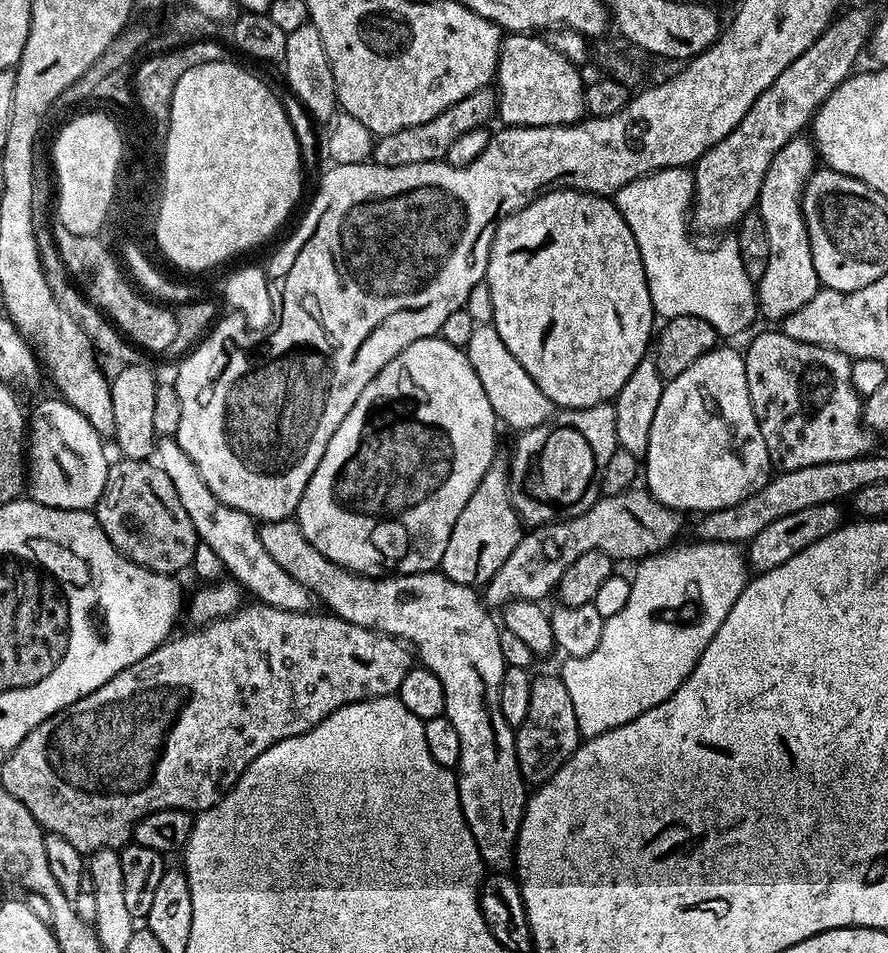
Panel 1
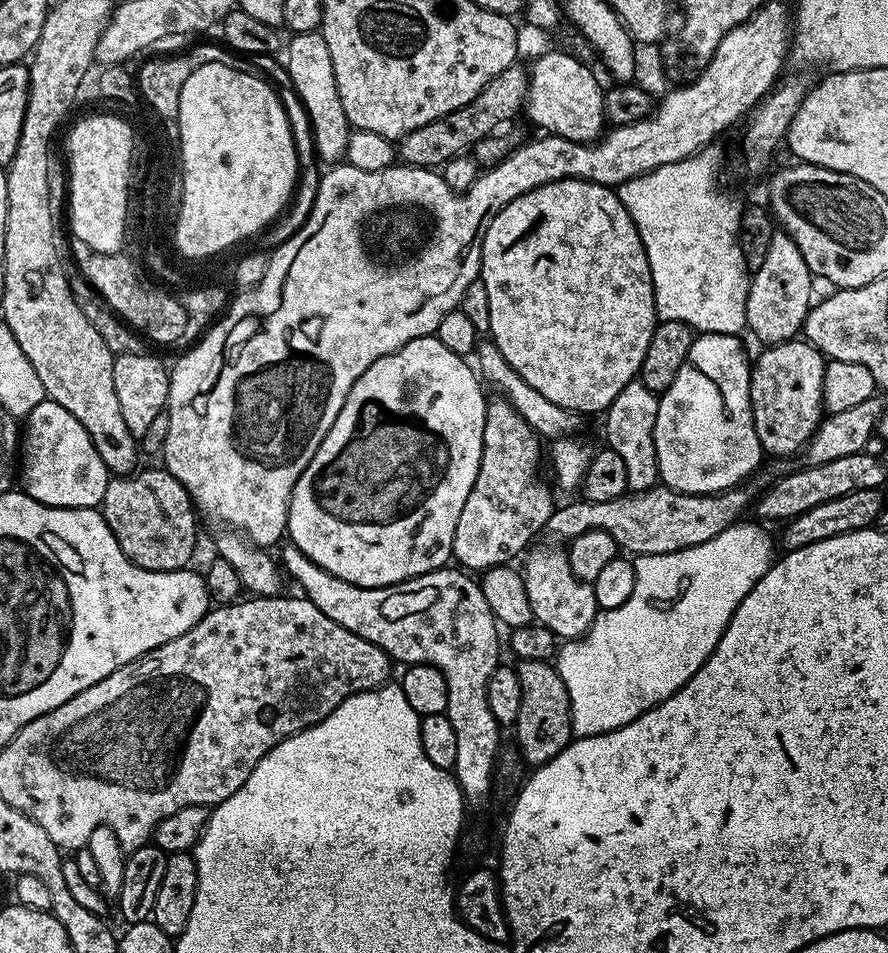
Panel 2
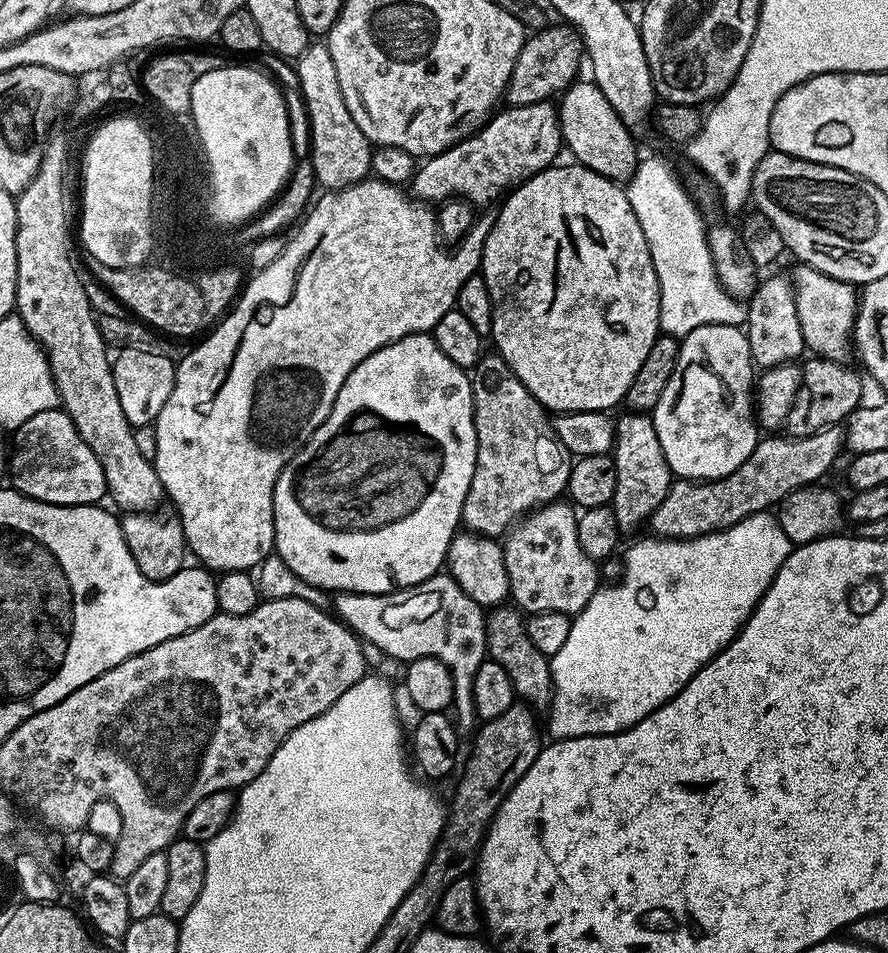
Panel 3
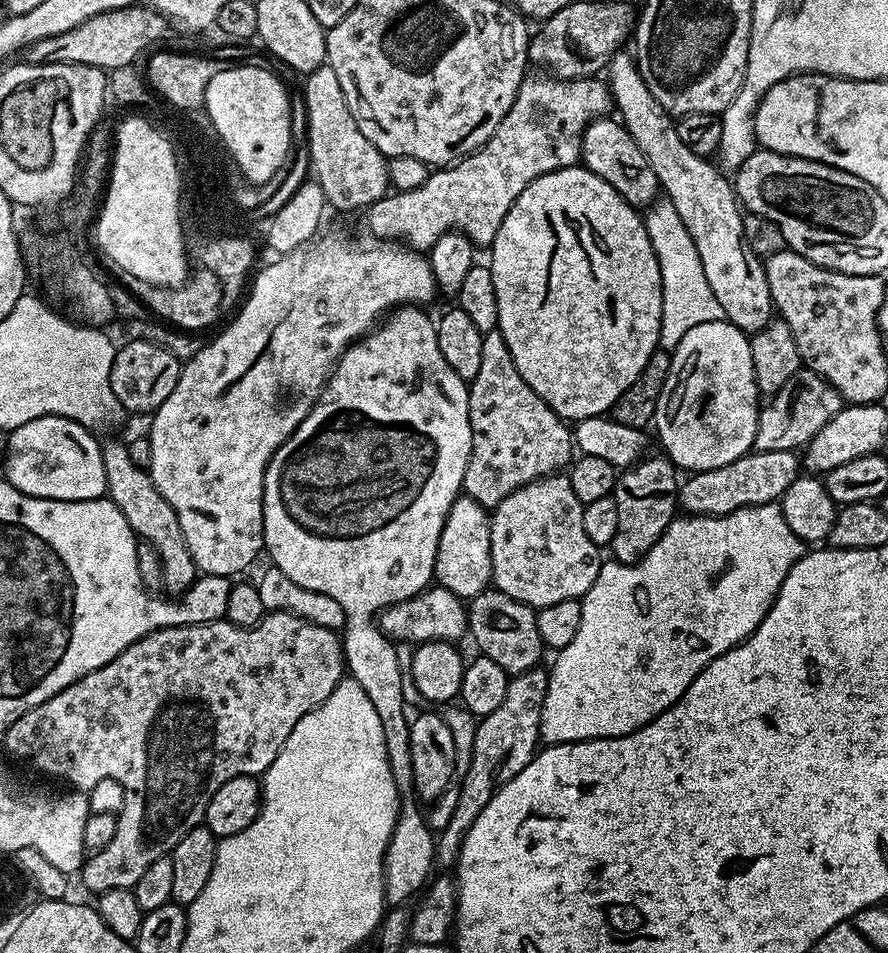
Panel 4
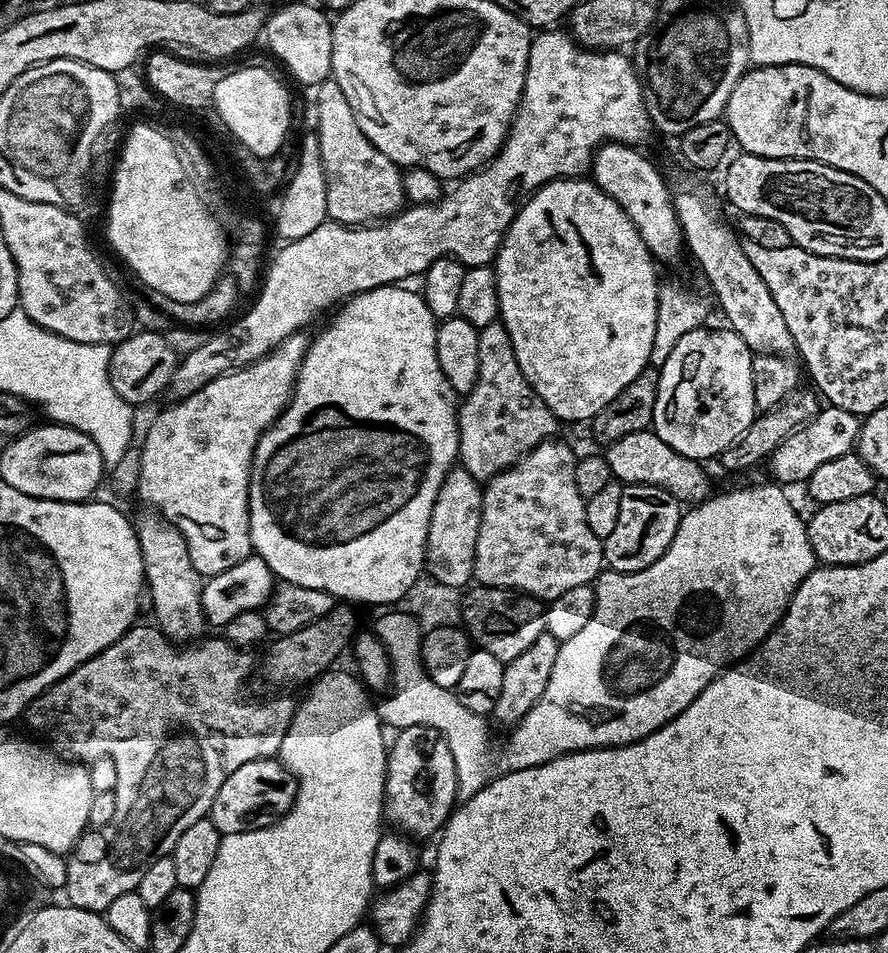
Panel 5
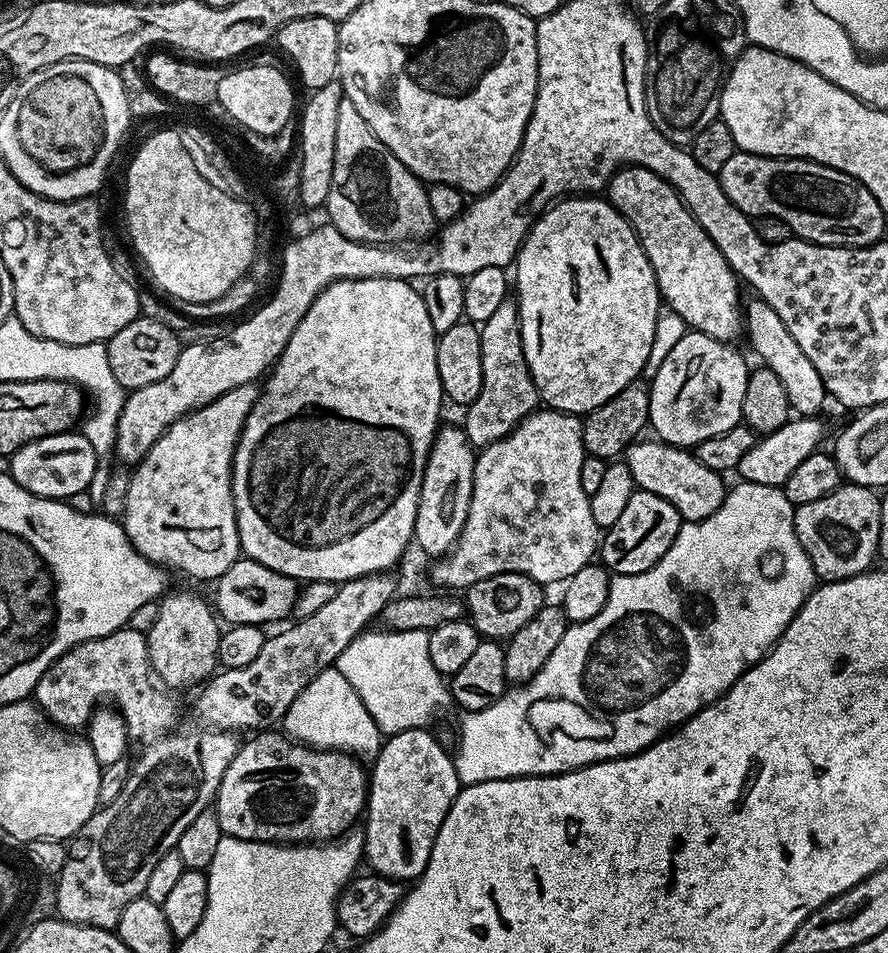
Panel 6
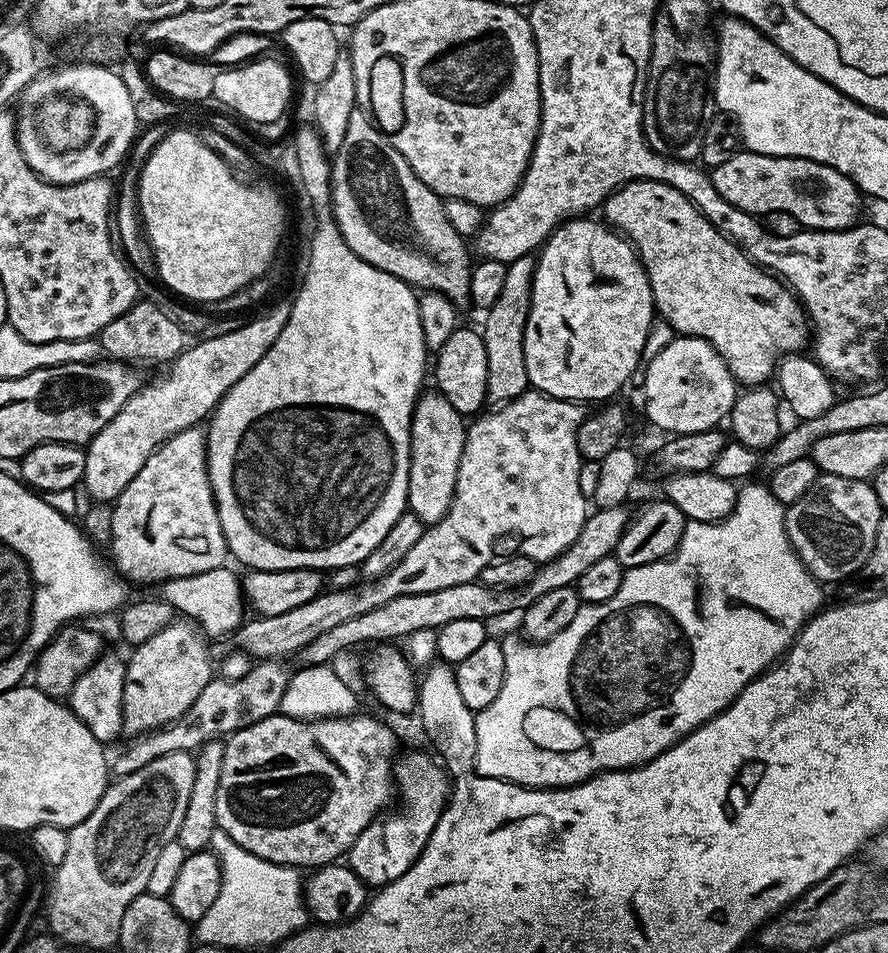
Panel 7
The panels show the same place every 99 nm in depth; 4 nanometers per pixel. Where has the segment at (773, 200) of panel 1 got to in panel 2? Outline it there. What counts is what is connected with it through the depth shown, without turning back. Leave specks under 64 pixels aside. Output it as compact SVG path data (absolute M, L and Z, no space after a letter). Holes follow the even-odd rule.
M783 230L773 231L770 251L766 254L766 259L762 262L762 266L758 266L758 270L751 273L750 276L748 297L746 298L747 331L749 333L752 331L764 346L797 339L801 335L804 319L808 317L808 309L814 303L812 283L814 283L812 271L806 266L806 258L802 254L802 250L798 250L794 238L790 238Z

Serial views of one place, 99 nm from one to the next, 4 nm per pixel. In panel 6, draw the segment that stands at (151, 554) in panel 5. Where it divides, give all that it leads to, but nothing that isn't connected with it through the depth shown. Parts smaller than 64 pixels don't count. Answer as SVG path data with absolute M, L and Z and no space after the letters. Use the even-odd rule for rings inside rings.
M169 591L158 603L158 618L154 626L146 633L148 638L148 661L152 664L152 671L158 677L159 683L165 689L188 688L191 684L200 686L217 671L217 656L219 654L219 640L222 624L214 611L213 605L208 604L196 592Z

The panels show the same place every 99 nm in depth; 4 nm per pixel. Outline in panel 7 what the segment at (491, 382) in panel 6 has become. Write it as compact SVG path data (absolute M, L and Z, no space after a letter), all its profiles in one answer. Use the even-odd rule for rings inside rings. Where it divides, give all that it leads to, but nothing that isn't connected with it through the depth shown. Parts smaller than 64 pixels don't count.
M523 256L508 265L498 302L486 310L482 335L486 346L486 390L488 400L493 405L509 404L523 392L529 391L530 385L526 374L526 350L524 335L526 322L532 305L532 279L536 273L536 256Z

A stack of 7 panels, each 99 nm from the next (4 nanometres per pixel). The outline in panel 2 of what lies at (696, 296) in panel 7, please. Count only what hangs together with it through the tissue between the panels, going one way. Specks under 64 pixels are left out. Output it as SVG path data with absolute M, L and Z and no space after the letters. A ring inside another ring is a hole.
M548 52L530 64L526 116L545 133L590 144L600 139L606 128L604 93L596 76L576 56L568 52Z

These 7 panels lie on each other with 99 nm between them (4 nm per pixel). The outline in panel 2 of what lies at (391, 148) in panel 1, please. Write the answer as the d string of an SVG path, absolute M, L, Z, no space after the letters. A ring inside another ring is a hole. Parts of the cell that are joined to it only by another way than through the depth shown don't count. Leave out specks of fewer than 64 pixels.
M519 63L511 64L498 78L490 78L486 86L466 106L430 122L426 126L420 126L410 134L403 136L398 142L398 156L403 163L413 168L435 169L436 164L444 164L455 156L460 156L464 151L475 149L478 141L485 140L497 131L499 124L512 120L516 115L523 113L528 98L528 77L530 75L527 67L520 68Z

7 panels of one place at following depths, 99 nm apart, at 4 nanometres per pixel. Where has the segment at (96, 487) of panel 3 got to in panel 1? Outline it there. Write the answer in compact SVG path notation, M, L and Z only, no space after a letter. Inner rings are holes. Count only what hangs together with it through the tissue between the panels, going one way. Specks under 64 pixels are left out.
M55 399L38 401L26 416L27 495L51 508L95 509L110 463L110 456L104 453L105 441L74 406Z

